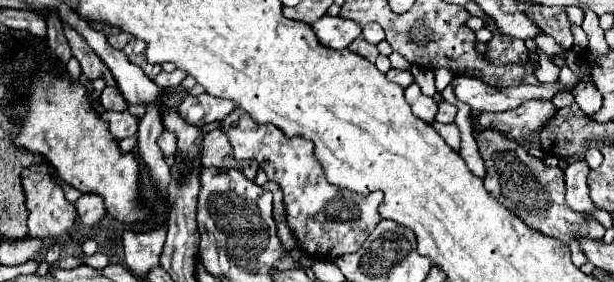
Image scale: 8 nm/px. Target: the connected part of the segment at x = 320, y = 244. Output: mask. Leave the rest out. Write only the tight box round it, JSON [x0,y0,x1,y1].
[223,108,383,260]

